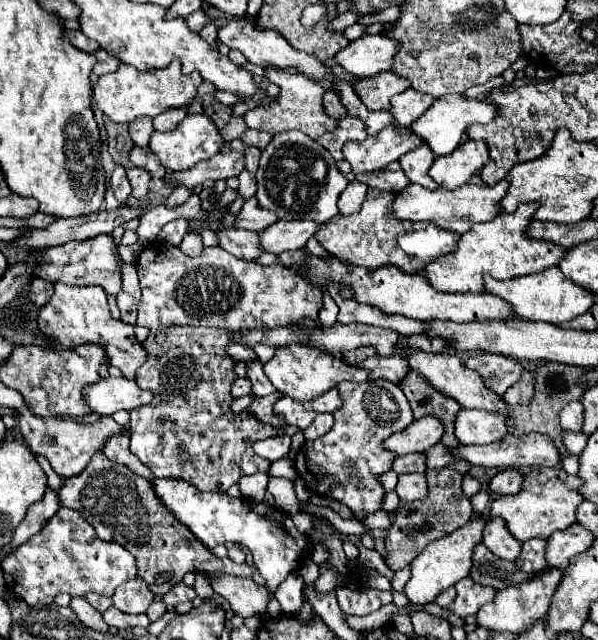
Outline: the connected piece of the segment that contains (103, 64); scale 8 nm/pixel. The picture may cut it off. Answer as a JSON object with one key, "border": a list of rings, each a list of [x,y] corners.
{"border":[[[98,49],[96,53],[96,65],[94,65],[94,73],[96,75],[106,75],[106,73],[114,73],[114,71],[118,71],[118,67],[122,65],[122,61],[120,59],[114,59],[110,53],[106,53],[104,49]]]}

